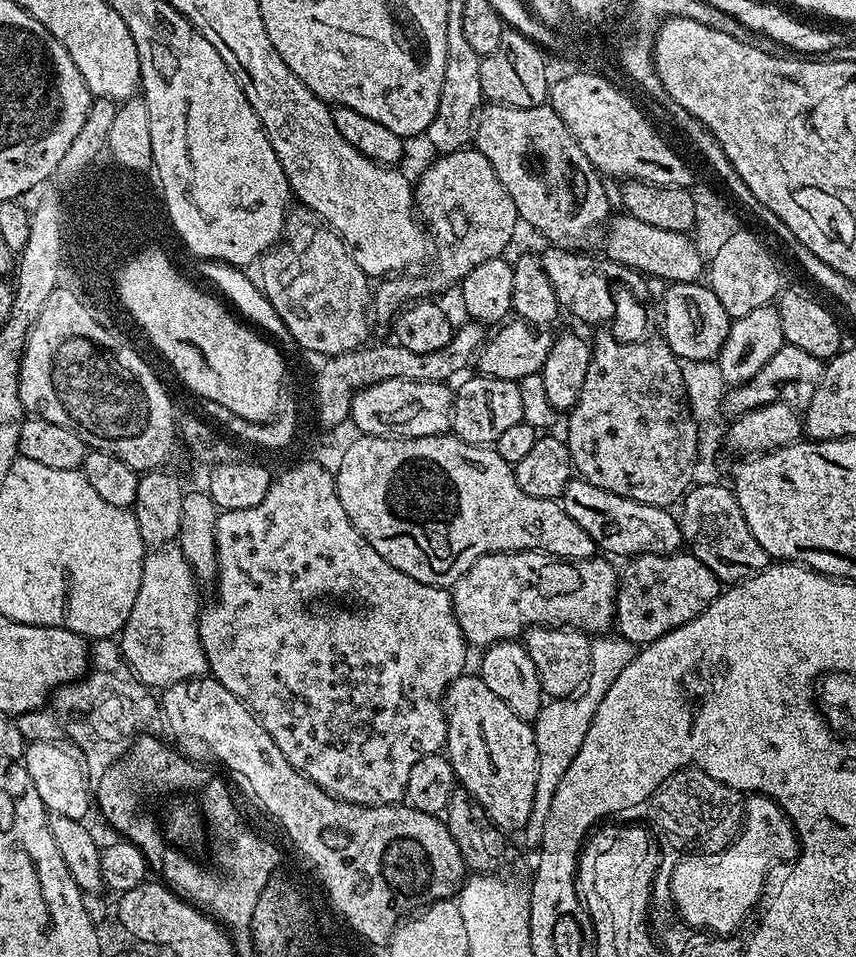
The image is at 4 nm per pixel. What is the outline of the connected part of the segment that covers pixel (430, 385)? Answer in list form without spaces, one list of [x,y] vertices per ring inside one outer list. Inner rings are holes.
[[[390,378],[386,382],[378,382],[374,386],[366,386],[356,393],[352,399],[351,423],[356,423],[356,432],[365,436],[395,436],[409,440],[410,438],[426,438],[427,436],[443,436],[452,427],[453,389],[444,382],[410,382],[402,378]]]

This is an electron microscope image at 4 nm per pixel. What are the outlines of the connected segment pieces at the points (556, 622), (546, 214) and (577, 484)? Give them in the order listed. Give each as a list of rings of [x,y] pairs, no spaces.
[[[539,550],[491,552],[478,558],[450,588],[464,639],[483,650],[499,640],[523,637],[528,629],[537,626],[567,626],[585,634],[607,633],[616,618],[618,587],[618,568],[611,563],[615,564],[600,554],[588,560],[562,560]]]
[[[485,103],[475,117],[474,146],[494,166],[498,182],[514,202],[517,217],[537,228],[549,245],[579,249],[580,243],[609,219],[608,192],[601,173],[586,158],[566,122],[547,103],[533,108]]]
[[[579,478],[568,481],[558,503],[570,518],[574,518],[574,522],[578,522],[578,526],[582,526],[582,530],[586,530],[586,534],[590,534],[590,538],[594,538],[597,549],[609,557],[631,558],[647,552],[671,556],[673,552],[681,551],[680,521],[669,509],[646,506],[642,502],[610,494],[610,490],[602,490]]]

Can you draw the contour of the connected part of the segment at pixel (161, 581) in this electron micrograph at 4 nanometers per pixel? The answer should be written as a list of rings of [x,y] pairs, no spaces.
[[[180,547],[153,548],[145,555],[142,566],[142,586],[138,586],[138,598],[134,598],[130,618],[126,618],[126,626],[123,632],[119,633],[118,641],[120,640],[120,652],[128,663],[125,664],[127,671],[134,673],[153,690],[163,690],[178,682],[198,680],[208,672],[208,659],[202,650],[196,626],[198,619],[196,587],[198,587],[198,581]]]

